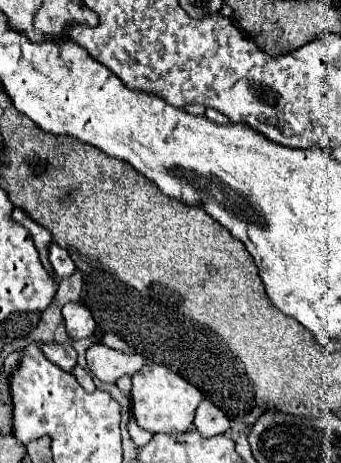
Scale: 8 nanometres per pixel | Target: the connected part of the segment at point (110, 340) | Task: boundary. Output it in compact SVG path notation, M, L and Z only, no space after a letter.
M103 335L103 337L99 339L99 343L111 347L111 349L119 349L119 351L131 351L131 347L125 345L125 341L119 339L117 335Z

